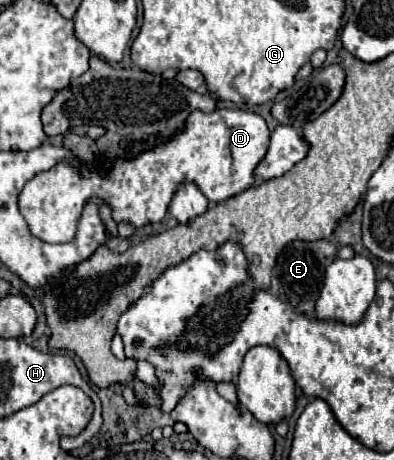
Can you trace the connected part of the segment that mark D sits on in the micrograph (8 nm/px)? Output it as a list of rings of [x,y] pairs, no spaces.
[[[216,109],[212,113],[194,111],[186,121],[184,133],[166,145],[158,145],[154,151],[140,153],[132,161],[116,161],[106,171],[106,177],[88,167],[76,173],[68,163],[58,163],[50,171],[38,173],[20,193],[20,213],[28,221],[32,235],[46,243],[72,241],[82,207],[94,195],[112,207],[114,221],[130,221],[134,227],[142,227],[166,215],[176,187],[184,181],[196,181],[210,203],[220,203],[246,191],[256,179],[256,167],[266,155],[268,141],[270,131],[266,121],[256,113],[242,109]]]

